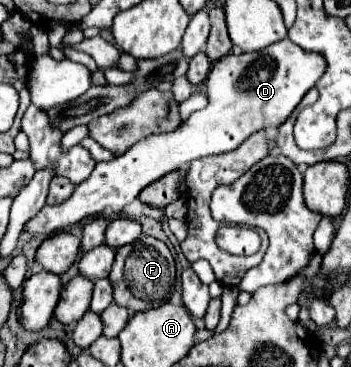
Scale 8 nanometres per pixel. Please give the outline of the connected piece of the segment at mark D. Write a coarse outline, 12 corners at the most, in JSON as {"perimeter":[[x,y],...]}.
{"perimeter":[[290,38],[226,54],[208,106],[98,162],[26,230],[118,216],[148,184],[278,128],[326,62]]}

